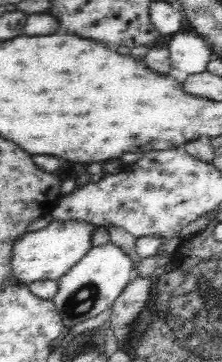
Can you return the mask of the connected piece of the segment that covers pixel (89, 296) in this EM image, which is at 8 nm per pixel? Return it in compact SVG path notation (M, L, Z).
M107 242L91 247L83 258L58 278L58 292L52 302L64 326L71 328L113 307L132 278L131 259L117 245Z

